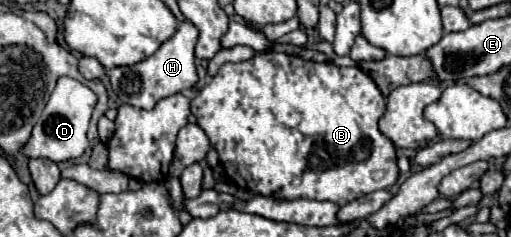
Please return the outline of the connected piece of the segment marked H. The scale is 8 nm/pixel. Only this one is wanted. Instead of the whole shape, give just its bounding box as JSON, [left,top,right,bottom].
[108,21,198,109]

